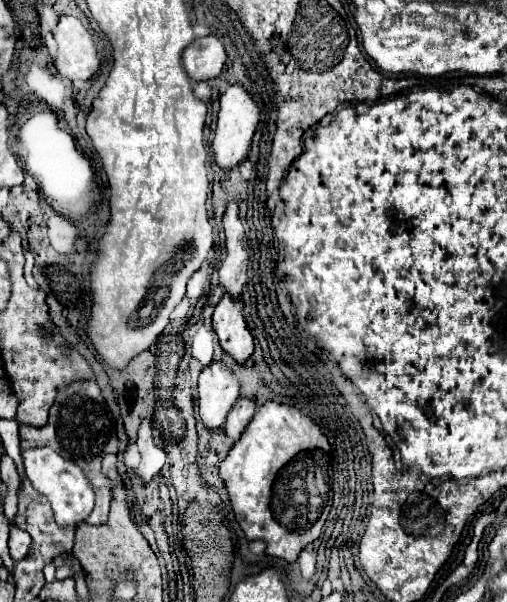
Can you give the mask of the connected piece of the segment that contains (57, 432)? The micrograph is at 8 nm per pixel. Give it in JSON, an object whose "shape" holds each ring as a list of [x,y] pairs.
{"shape":[[[80,380],[80,382],[72,382],[68,386],[62,386],[56,396],[54,406],[50,408],[48,424],[42,428],[32,428],[32,426],[22,424],[20,434],[24,434],[24,442],[20,442],[20,450],[50,446],[58,454],[78,454],[78,466],[88,476],[88,480],[94,488],[94,494],[96,494],[94,510],[88,514],[88,518],[84,522],[94,524],[94,526],[106,524],[112,490],[110,490],[108,478],[100,472],[100,462],[106,452],[118,452],[118,438],[116,438],[116,422],[100,394],[100,388],[96,386],[96,382]]]}

